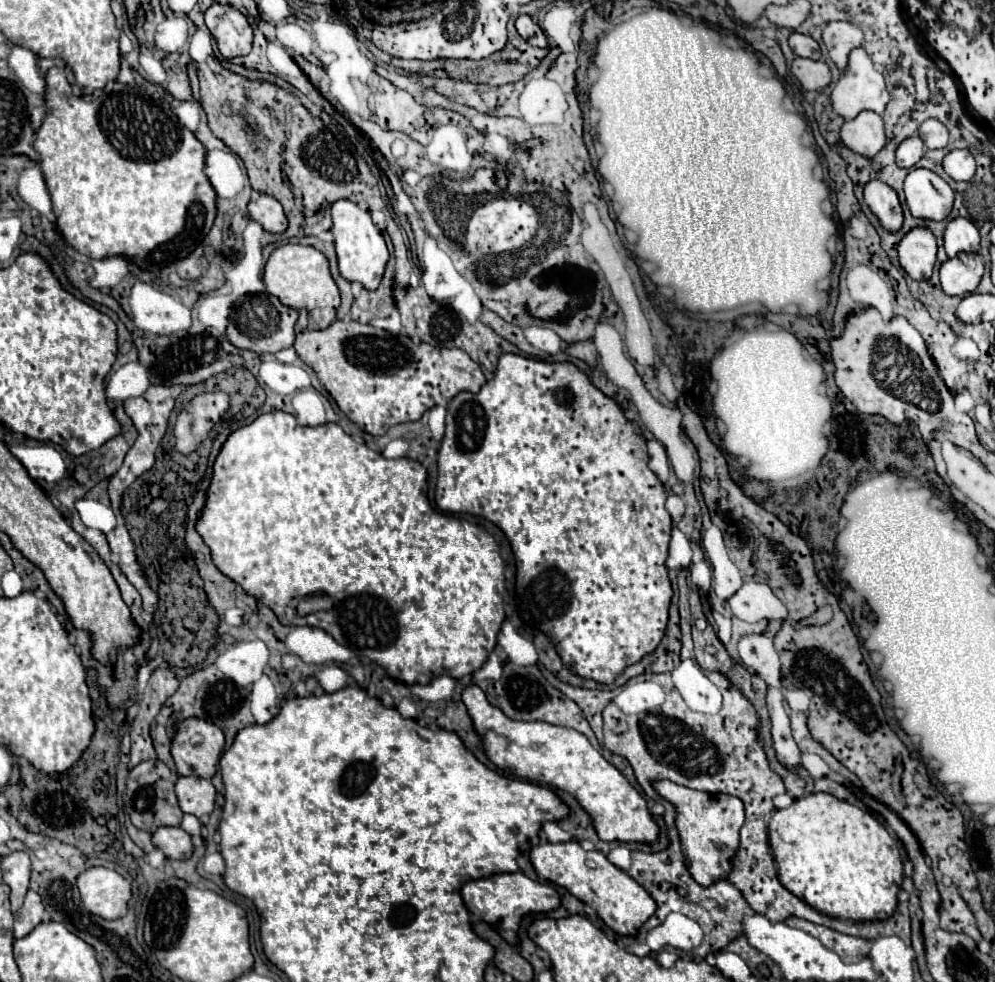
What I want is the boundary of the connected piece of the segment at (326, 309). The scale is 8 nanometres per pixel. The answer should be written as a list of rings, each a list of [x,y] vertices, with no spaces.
[[[281,245],[277,247],[265,265],[263,281],[267,293],[279,297],[279,301],[291,309],[307,309],[309,311],[309,327],[325,329],[335,321],[337,309],[341,305],[339,289],[331,277],[327,257],[309,245]]]

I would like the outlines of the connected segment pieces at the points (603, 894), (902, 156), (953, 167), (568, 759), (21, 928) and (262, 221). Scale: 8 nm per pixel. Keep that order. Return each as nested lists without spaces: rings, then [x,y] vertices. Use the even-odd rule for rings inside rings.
[[[567,841],[567,843],[557,843],[557,845],[541,843],[535,849],[531,849],[531,863],[541,879],[547,879],[553,885],[565,887],[571,895],[575,895],[577,899],[581,899],[583,903],[593,907],[597,911],[597,915],[605,921],[605,925],[609,925],[619,935],[637,937],[641,925],[655,913],[653,897],[633,877],[629,877],[625,871],[621,871],[613,863],[609,863],[609,859],[601,851],[585,851],[577,841]]]
[[[919,135],[907,137],[897,147],[897,165],[905,167],[905,169],[911,169],[923,157],[923,153],[925,153],[923,139]]]
[[[953,149],[945,155],[943,169],[955,181],[969,181],[975,175],[975,159],[967,149]]]
[[[471,685],[463,691],[463,703],[469,709],[475,731],[481,735],[485,753],[503,773],[517,779],[549,785],[571,793],[591,815],[597,835],[603,841],[655,843],[659,825],[649,813],[645,797],[615,769],[593,745],[575,729],[549,725],[543,721],[513,721],[501,709],[487,703],[485,693]]]
[[[29,889],[23,907],[15,913],[15,937],[17,939],[25,937],[43,919],[45,919],[45,905],[43,905],[39,893],[35,893],[35,891]]]
[[[261,195],[255,203],[249,203],[249,215],[269,233],[283,233],[287,229],[287,217],[277,199]]]

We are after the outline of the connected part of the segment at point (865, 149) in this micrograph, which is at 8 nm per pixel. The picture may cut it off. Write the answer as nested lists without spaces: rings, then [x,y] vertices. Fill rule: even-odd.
[[[861,111],[855,119],[849,119],[841,127],[841,141],[851,151],[873,157],[885,145],[883,119],[873,111]]]

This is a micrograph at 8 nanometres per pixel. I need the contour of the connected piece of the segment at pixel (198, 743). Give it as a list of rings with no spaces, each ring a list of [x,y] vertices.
[[[201,719],[181,721],[171,747],[177,773],[211,779],[217,771],[223,747],[225,735],[219,727]]]

